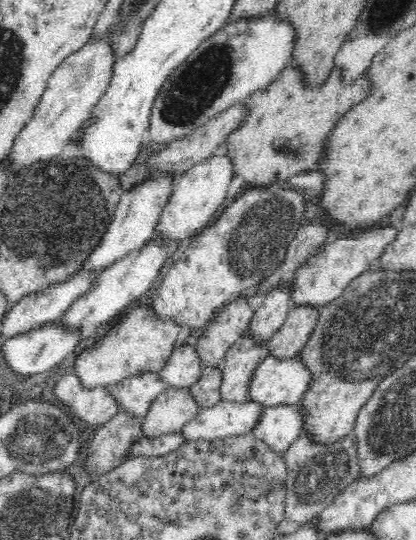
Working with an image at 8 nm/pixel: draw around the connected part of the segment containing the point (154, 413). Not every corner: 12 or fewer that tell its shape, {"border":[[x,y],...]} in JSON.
{"border":[[164,388],[139,419],[148,439],[180,432],[200,407]]}

